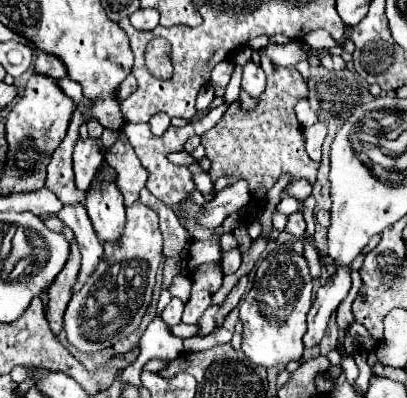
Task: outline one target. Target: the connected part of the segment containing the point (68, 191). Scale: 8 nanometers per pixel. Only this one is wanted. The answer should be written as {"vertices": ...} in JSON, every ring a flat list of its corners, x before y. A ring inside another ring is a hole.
{"vertices":[[81,100,79,108,75,110,75,114,71,118,67,136,63,138,61,146,53,152,51,162,47,166,47,184,45,186,63,204,77,204,77,202,85,200,85,192,77,190,75,182,73,182,73,160,71,160,71,154,73,154,75,140,79,136,79,126,83,122,87,122,87,120,89,120,89,104,85,100]]}

